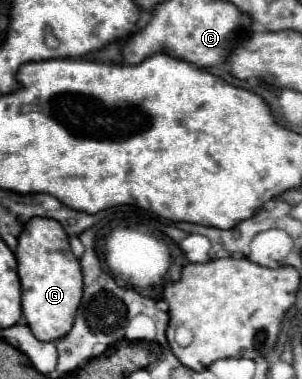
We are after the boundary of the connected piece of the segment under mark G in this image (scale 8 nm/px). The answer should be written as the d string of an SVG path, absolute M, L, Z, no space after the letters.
M32 218L18 238L16 260L22 282L22 310L32 334L42 342L54 342L66 336L82 300L80 262L70 254L68 234L50 218Z

